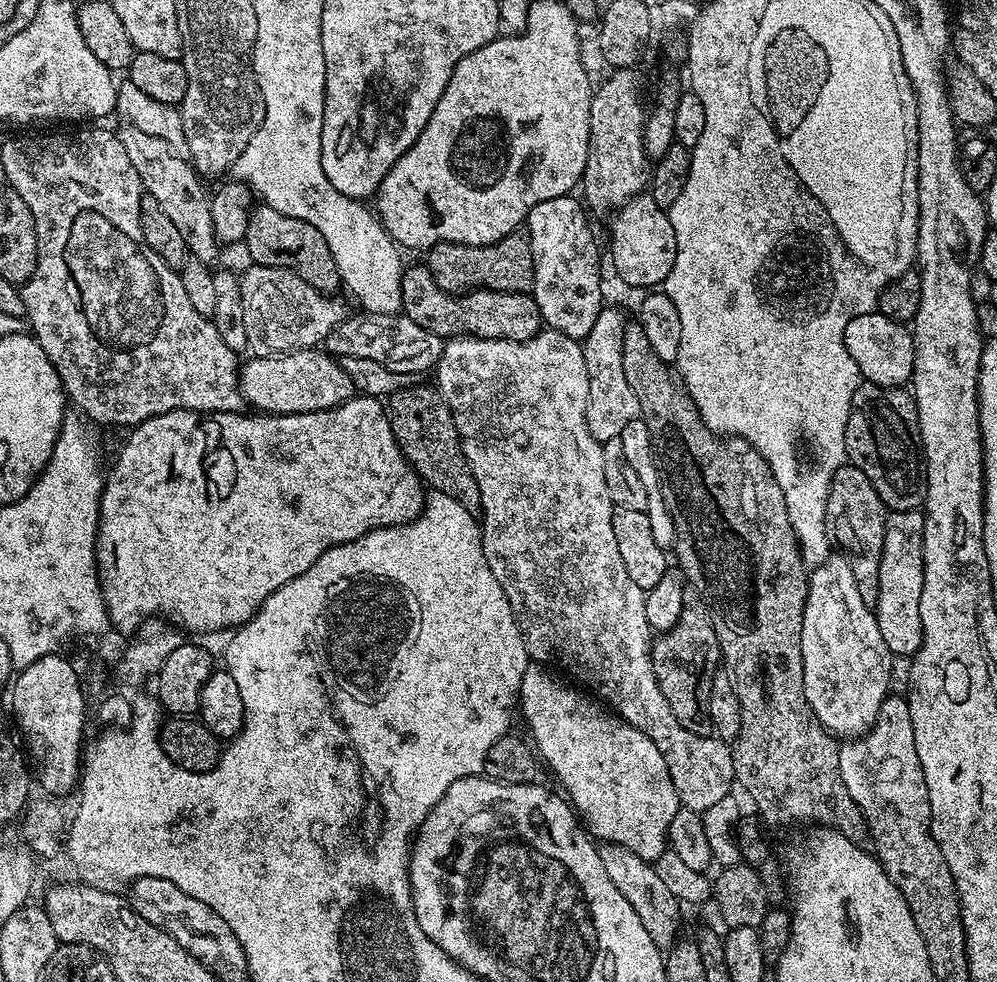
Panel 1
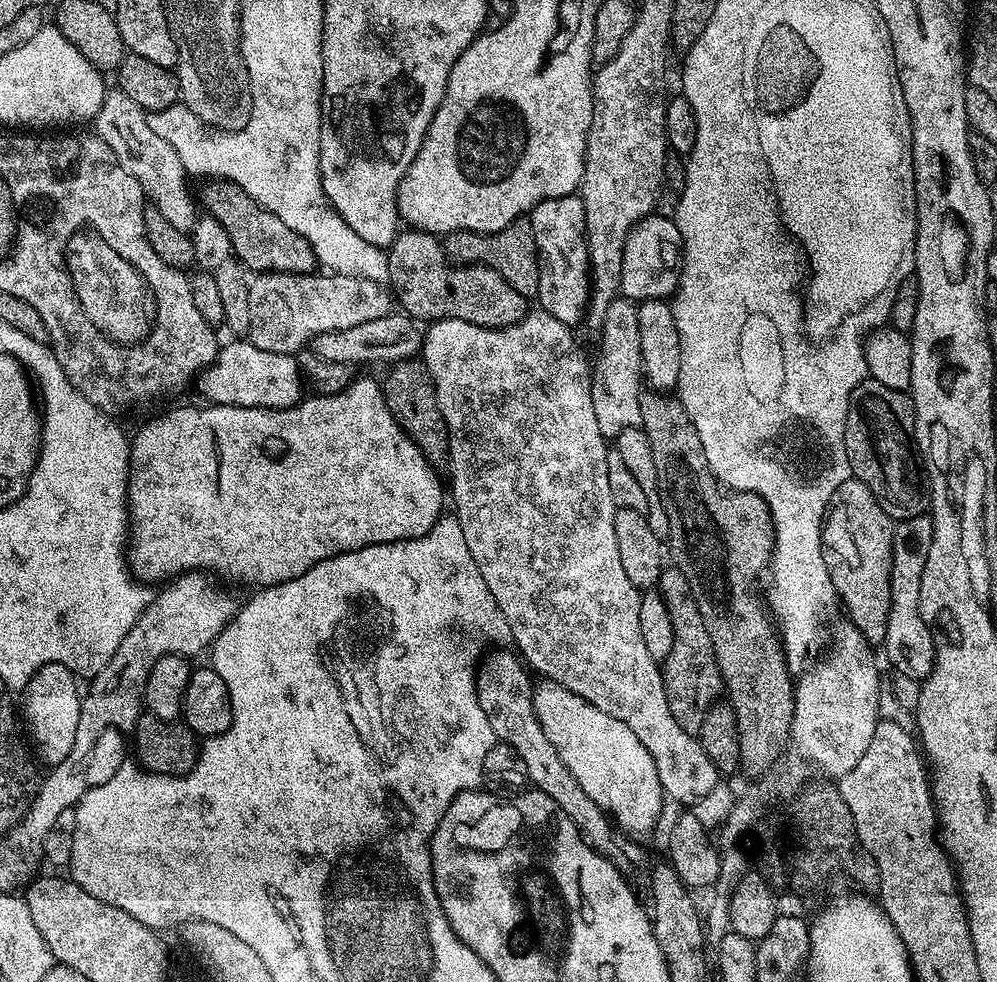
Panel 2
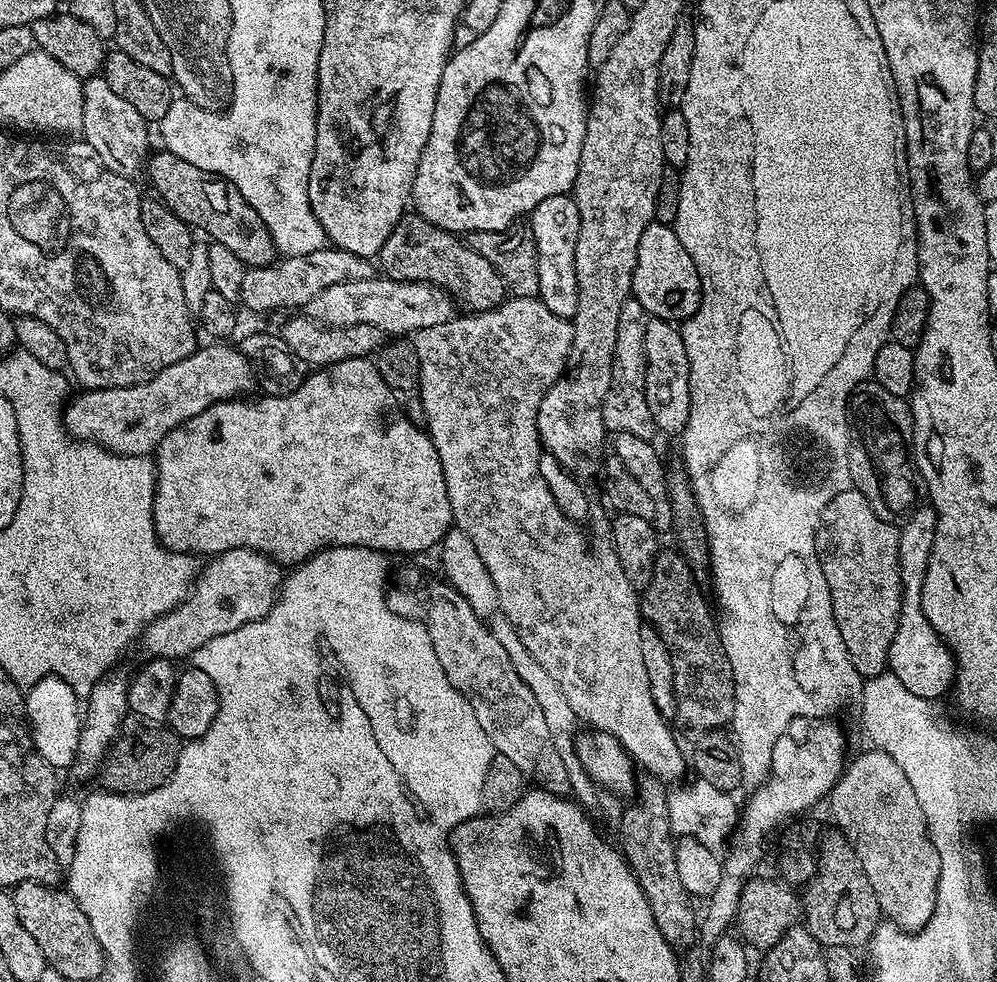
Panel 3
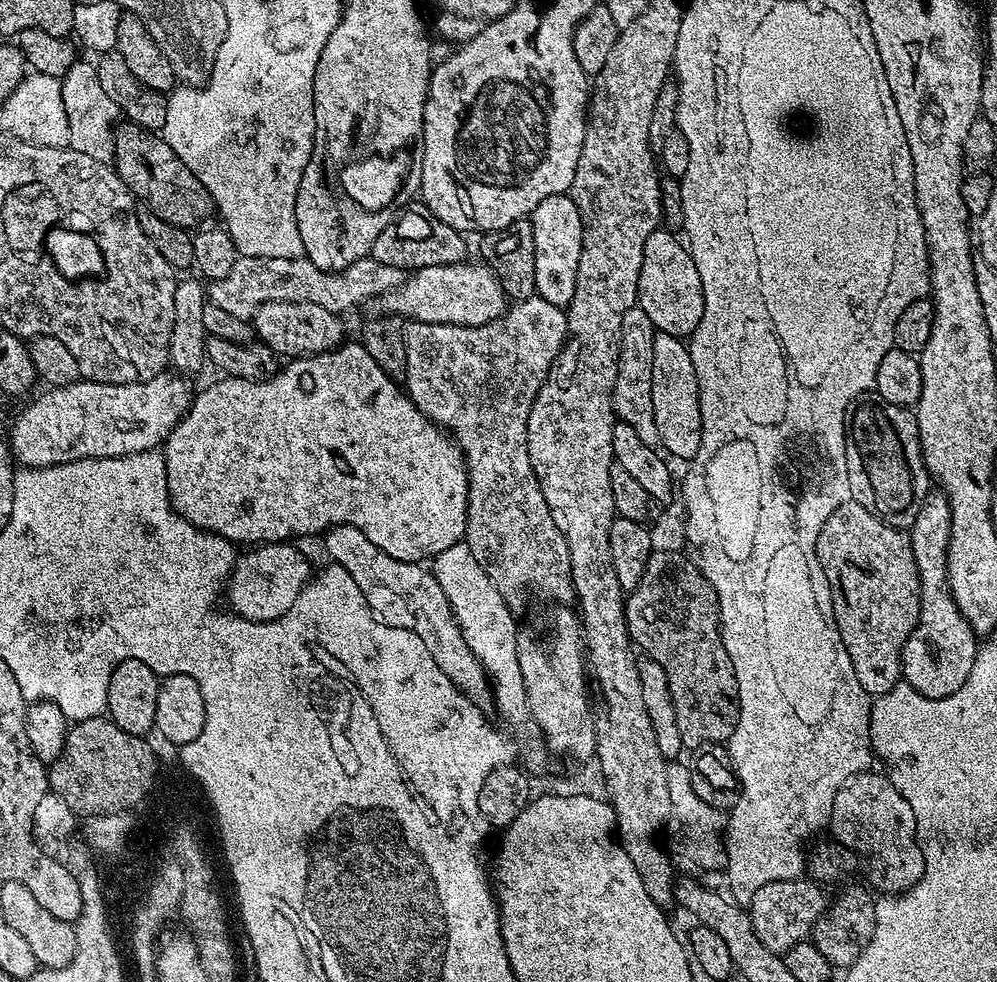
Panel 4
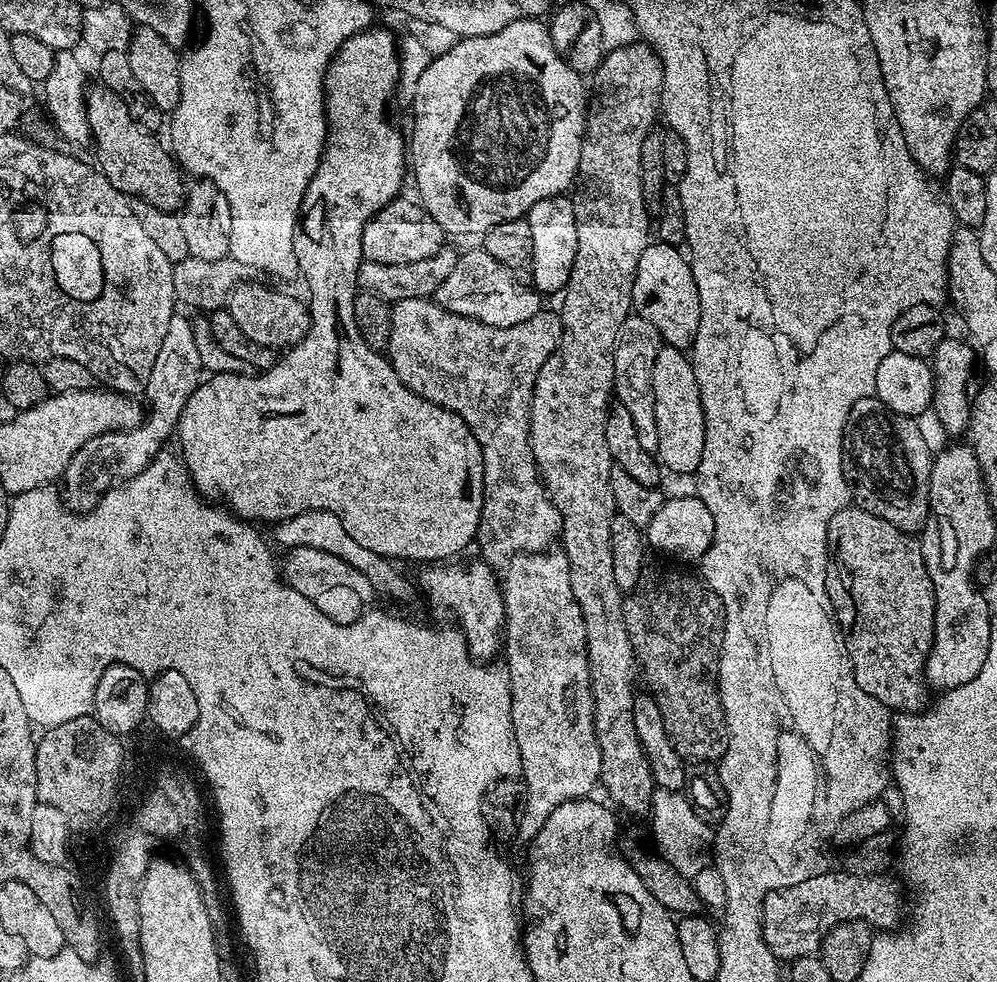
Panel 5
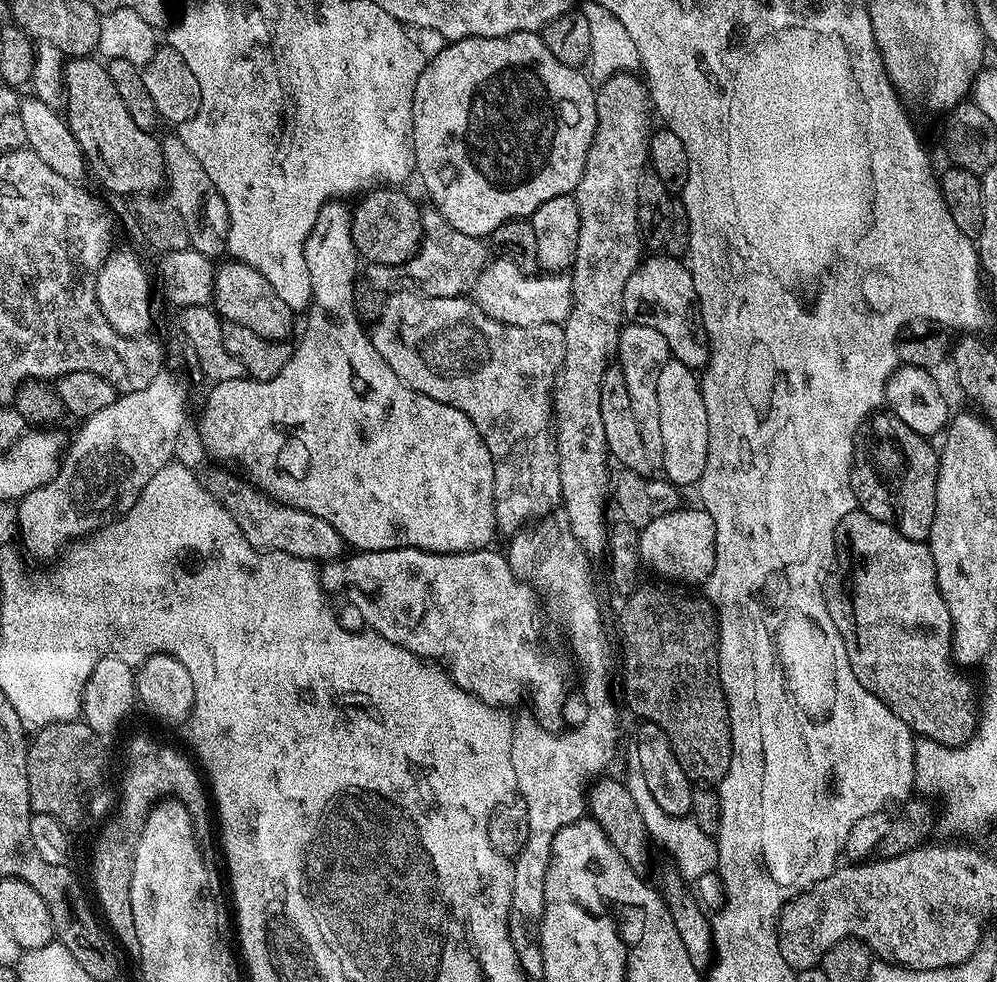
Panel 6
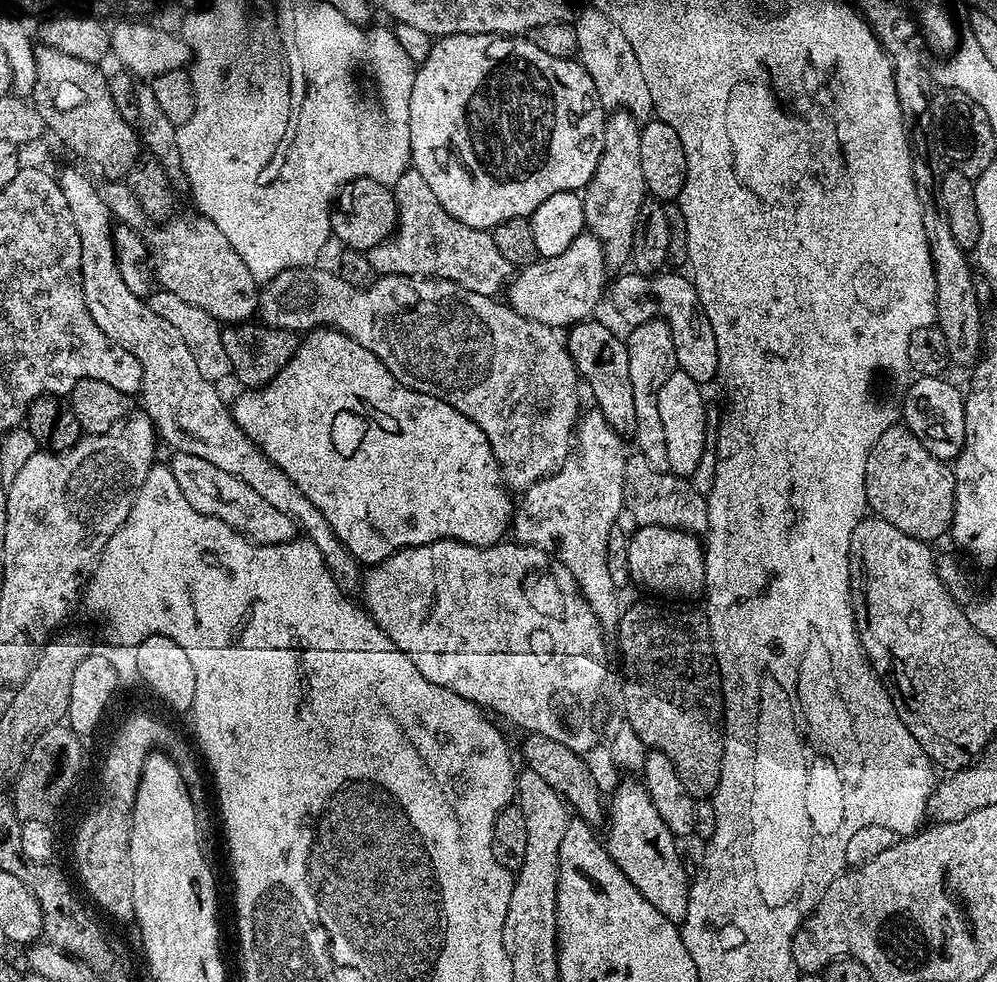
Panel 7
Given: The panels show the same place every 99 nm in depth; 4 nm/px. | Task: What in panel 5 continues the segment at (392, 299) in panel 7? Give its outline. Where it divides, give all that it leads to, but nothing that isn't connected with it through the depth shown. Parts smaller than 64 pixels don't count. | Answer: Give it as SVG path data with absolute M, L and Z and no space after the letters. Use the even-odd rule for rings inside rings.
M406 298L405 300L397 300L391 305L392 325L390 326L390 338L386 349L386 358L392 364L394 374L398 374L398 378L410 390L414 390L414 394L418 394L422 398L426 398L430 402L434 402L438 406L442 406L446 410L450 410L454 414L458 414L466 422L466 426L474 434L474 438L480 444L482 450L482 466L484 467L484 505L482 506L482 514L480 515L480 525L476 531L475 547L480 547L479 559L483 563L493 566L503 566L512 559L526 552L542 552L551 549L551 544L557 543L560 536L560 516L556 513L556 507L552 505L548 499L544 485L538 479L536 471L536 460L532 457L532 447L530 446L530 410L532 409L532 391L534 390L534 382L538 378L538 374L542 370L542 366L552 356L556 350L556 345L560 343L560 318L555 311L548 312L542 310L534 318L530 318L526 322L522 322L518 326L510 326L509 328L499 328L498 326L486 326L479 324L477 320L471 320L465 316L454 314L450 310L446 310L436 303L432 298Z

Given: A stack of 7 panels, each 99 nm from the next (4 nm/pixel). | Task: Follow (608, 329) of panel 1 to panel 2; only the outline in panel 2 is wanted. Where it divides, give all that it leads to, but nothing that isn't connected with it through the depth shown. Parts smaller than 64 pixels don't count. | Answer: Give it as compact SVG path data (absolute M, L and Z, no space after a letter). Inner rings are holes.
M627 298L610 302L600 336L600 361L595 361L592 374L592 401L594 418L598 418L598 430L605 438L615 438L622 430L639 428L642 425L640 394L642 391L642 337L638 335L638 310Z

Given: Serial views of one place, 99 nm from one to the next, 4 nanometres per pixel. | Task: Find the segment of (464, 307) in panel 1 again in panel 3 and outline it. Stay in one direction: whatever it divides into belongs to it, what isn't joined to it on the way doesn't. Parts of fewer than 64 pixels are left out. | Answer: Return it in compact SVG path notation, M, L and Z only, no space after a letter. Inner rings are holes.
M415 214L405 215L398 226L394 226L378 254L378 268L390 280L420 282L443 288L457 305L465 304L468 307L465 309L472 314L489 312L506 299L506 289L498 270L494 270L482 254L469 248L457 233L442 230Z

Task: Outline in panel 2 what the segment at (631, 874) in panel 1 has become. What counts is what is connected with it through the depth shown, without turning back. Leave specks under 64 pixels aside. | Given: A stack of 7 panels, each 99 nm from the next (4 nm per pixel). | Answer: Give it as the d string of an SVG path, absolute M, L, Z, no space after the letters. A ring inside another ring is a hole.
M515 651L492 652L484 660L484 669L476 672L476 693L478 702L482 706L482 714L486 714L486 722L490 722L490 730L495 734L497 741L508 744L522 758L526 766L528 784L533 789L558 802L562 814L576 824L583 838L595 852L600 852L609 860L616 862L621 859L621 850L618 843L618 832L608 813L603 812L578 786L578 778L570 774L566 762L562 762L558 750L554 750L550 738L542 730L542 722L538 722L538 714L534 714L534 680L529 669L522 663L521 657Z

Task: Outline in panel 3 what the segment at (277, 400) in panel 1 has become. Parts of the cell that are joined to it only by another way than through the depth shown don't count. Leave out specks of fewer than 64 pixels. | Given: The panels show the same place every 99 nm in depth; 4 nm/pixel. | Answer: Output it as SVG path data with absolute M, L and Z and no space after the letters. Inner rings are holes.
M208 342L208 345L197 347L182 362L174 362L174 366L166 366L154 378L150 378L141 384L135 384L129 388L90 388L80 390L80 393L69 399L64 409L64 427L68 435L89 442L101 444L112 452L122 455L147 456L155 453L156 447L162 442L170 430L182 426L190 418L202 414L211 404L220 404L223 400L235 400L243 397L251 388L255 389L258 384L258 373L253 368L239 347L228 342Z

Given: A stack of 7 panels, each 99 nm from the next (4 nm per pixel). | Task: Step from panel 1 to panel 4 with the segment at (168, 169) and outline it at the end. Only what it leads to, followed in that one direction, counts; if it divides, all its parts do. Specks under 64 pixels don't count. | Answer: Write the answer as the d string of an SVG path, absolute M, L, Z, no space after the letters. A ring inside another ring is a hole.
M77 59L60 80L60 89L62 102L66 106L66 118L70 122L68 147L78 150L78 154L90 154L90 158L108 164L114 154L114 129L122 113L120 107L106 95L106 90L102 90L95 63L91 59Z

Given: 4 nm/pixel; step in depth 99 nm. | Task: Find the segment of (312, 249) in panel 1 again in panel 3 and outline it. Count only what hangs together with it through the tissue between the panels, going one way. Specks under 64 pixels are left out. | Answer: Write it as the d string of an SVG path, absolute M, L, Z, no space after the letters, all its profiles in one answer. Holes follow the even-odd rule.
M167 150L153 151L146 160L146 176L152 183L152 188L157 197L182 222L190 226L201 228L209 241L226 246L233 254L238 254L242 262L248 268L266 266L277 259L278 253L272 247L272 239L258 214L242 198L238 186L234 186L229 180L215 176L212 172L198 170L198 166L190 166L186 158L178 158L178 154Z

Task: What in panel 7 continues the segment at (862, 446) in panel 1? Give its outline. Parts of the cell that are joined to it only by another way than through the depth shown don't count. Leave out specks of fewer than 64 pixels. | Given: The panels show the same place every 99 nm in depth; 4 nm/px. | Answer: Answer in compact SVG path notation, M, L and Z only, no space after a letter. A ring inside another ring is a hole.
M906 426L887 428L874 442L866 458L866 498L871 515L890 522L890 526L898 526L902 534L910 534L910 538L915 540L933 542L939 536L949 535L954 514L955 485L951 467L930 454L930 450L926 450L926 446L922 446L922 442L918 442L918 438Z

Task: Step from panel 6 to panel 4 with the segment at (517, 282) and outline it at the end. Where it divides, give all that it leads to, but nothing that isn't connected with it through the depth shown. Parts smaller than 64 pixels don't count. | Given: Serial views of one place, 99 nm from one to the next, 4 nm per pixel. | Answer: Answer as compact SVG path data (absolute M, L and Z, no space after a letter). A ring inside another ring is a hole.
M483 262L477 264L435 264L415 269L402 286L376 297L375 311L386 316L399 316L405 321L482 326L503 316L510 301L504 295L498 278Z

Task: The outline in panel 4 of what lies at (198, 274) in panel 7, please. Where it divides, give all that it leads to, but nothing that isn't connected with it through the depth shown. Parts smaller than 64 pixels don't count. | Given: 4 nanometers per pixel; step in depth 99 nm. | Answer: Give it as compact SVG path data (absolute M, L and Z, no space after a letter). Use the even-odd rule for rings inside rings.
M270 302L263 304L254 317L254 332L259 343L270 346L281 358L317 356L345 343L344 324L337 313L314 302Z

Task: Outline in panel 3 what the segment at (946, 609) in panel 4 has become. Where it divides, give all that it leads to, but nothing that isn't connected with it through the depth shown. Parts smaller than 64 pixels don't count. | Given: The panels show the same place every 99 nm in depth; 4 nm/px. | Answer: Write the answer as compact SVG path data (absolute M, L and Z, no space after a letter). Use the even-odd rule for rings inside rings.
M918 506L908 519L899 525L898 531L902 606L898 630L894 630L894 638L890 642L887 671L893 672L898 682L902 682L906 690L910 690L910 694L918 694L918 698L936 702L947 688L949 691L953 687L956 679L956 658L946 641L934 630L934 626L930 626L922 610L922 582L926 578L926 566L930 562L930 550L934 546L936 512L930 506Z

